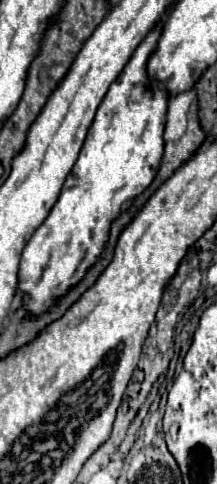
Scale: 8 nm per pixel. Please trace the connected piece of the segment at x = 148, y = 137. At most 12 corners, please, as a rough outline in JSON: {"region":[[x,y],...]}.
{"region":[[156,24],[22,252],[32,316],[84,278],[164,152]]}

